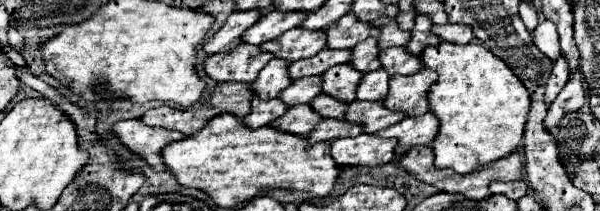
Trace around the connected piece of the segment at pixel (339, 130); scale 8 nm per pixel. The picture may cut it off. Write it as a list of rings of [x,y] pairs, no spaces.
[[[323,119],[323,123],[317,125],[317,129],[313,129],[313,133],[309,135],[311,143],[317,141],[331,141],[333,137],[353,137],[353,135],[361,135],[363,127],[357,123],[349,123],[349,121],[337,121],[337,119]]]

